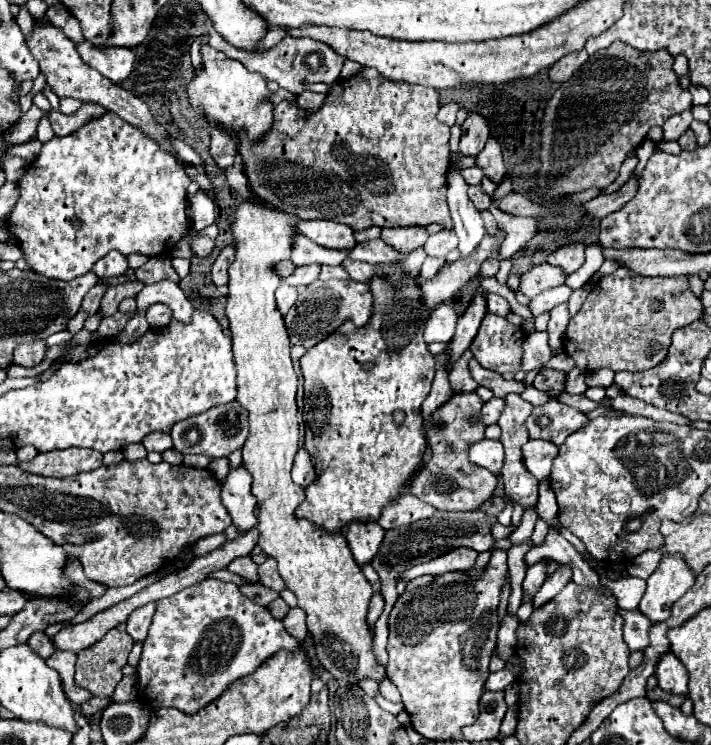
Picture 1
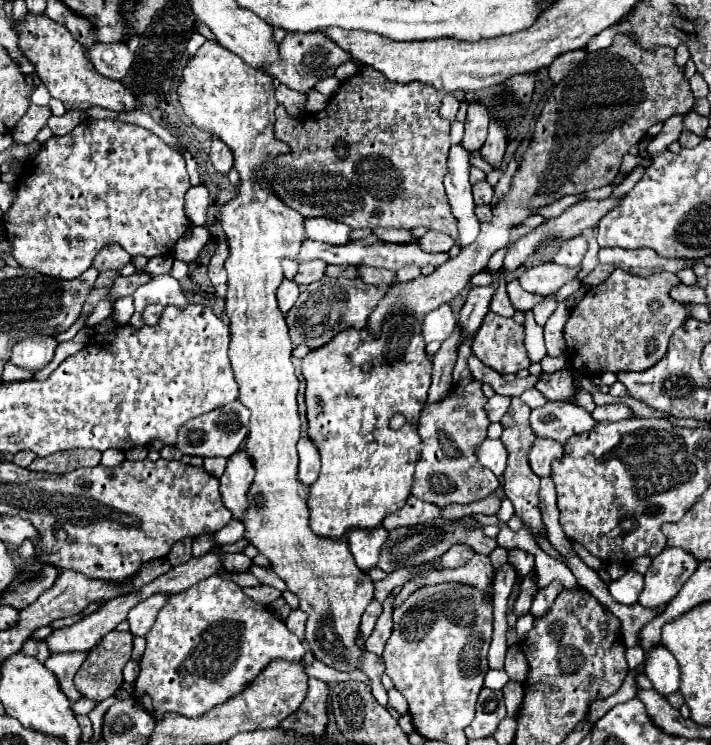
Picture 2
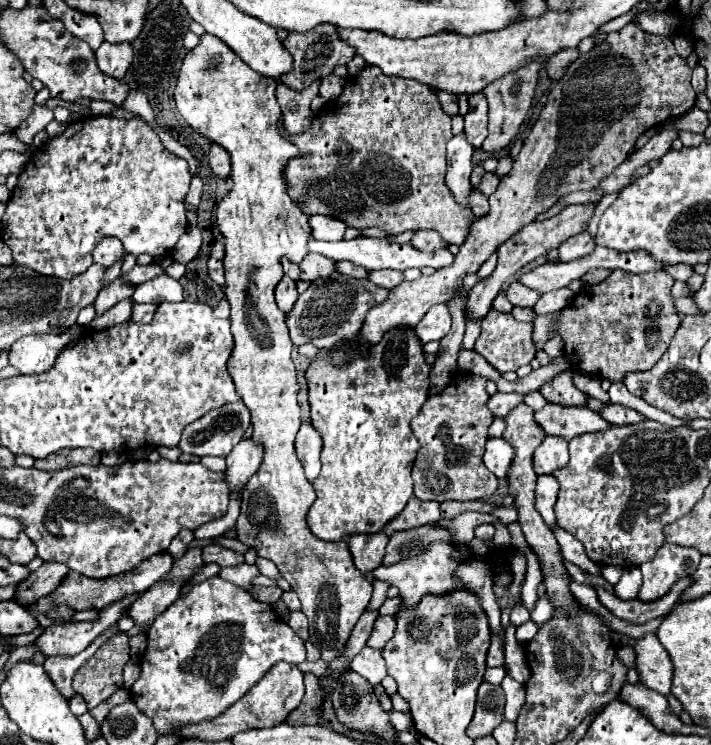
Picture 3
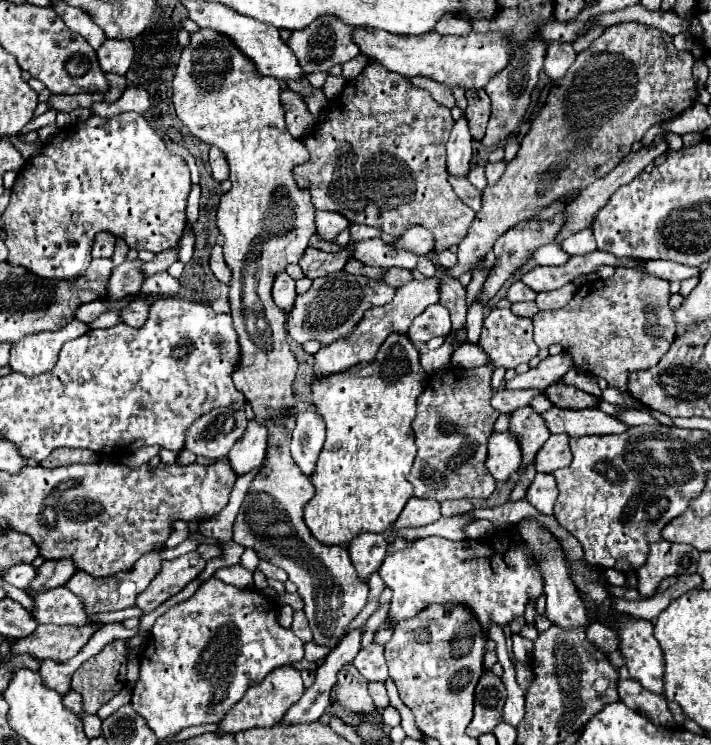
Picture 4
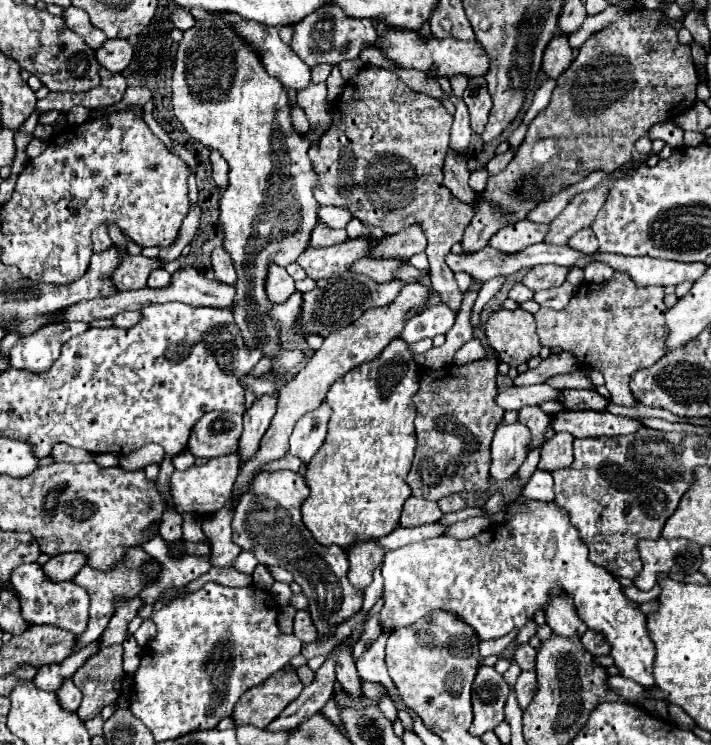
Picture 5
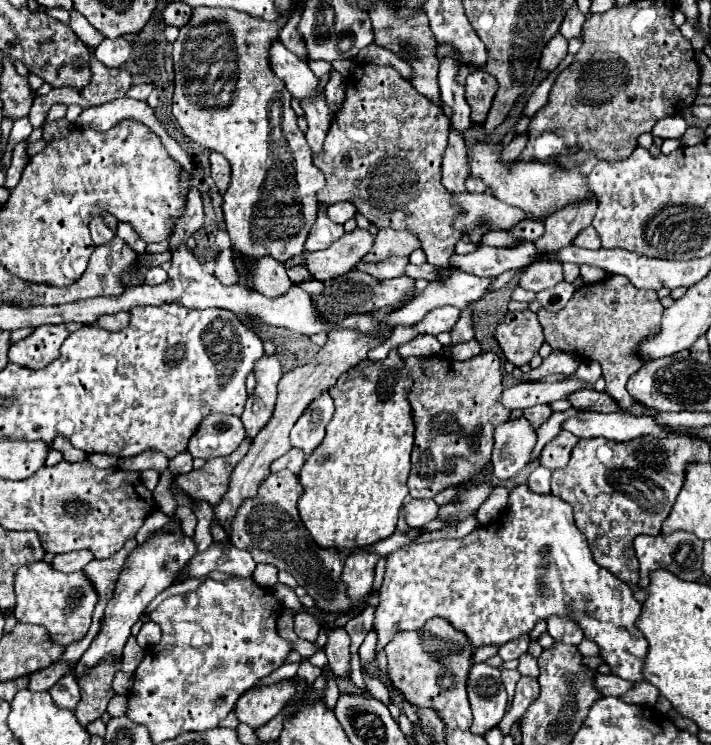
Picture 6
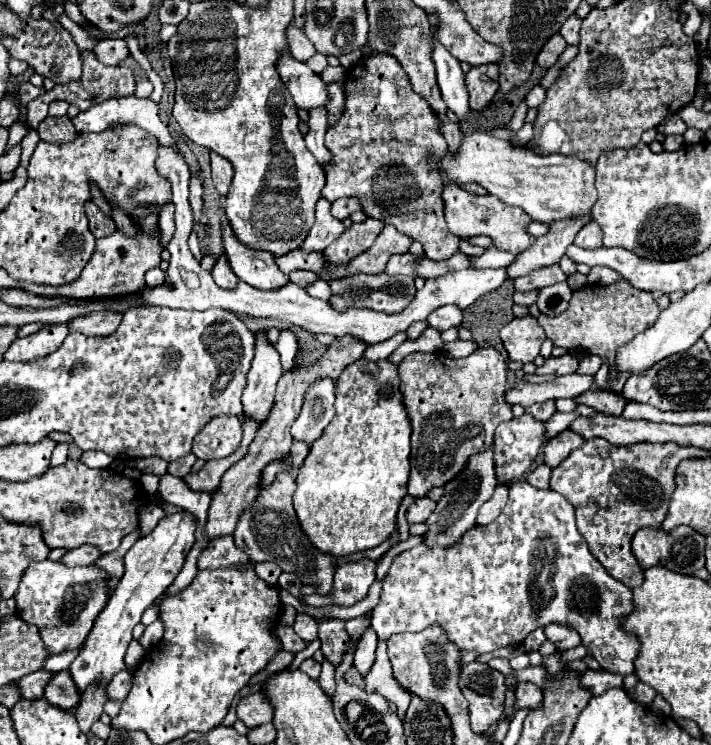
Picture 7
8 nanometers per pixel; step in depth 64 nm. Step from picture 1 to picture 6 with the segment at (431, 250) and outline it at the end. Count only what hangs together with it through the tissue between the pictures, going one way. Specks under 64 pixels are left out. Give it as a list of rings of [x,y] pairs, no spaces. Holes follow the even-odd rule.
[[[382,228],[374,238],[372,250],[364,256],[364,262],[382,262],[390,256],[410,256],[418,248],[422,248],[422,244],[412,232]]]

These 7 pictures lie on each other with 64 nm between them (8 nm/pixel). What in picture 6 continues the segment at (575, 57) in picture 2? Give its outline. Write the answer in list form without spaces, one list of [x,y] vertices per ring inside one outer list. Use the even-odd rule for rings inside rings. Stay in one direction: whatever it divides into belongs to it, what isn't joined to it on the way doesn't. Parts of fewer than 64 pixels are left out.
[[[556,34],[544,48],[542,58],[540,58],[540,68],[546,72],[554,72],[558,68],[558,64],[564,60],[564,56],[568,54],[568,40],[560,34]]]

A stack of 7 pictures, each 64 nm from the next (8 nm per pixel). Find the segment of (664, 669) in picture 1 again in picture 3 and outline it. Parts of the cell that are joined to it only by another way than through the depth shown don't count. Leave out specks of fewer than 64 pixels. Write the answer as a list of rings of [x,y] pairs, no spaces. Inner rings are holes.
[[[648,634],[642,640],[634,640],[634,650],[638,654],[636,670],[644,686],[668,696],[672,686],[672,660],[664,646],[654,634]]]

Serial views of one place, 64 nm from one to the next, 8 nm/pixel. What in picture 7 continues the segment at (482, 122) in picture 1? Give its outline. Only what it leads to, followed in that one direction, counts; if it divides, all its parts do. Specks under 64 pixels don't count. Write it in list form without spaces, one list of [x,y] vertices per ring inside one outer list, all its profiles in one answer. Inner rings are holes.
[[[496,64],[472,68],[466,74],[466,88],[470,94],[472,112],[484,110],[492,102],[494,94],[498,92],[498,68],[496,68]]]

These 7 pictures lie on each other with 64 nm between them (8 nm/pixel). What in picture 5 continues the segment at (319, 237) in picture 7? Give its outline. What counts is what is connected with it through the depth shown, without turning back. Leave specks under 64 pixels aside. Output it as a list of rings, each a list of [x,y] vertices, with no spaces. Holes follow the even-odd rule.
[[[318,224],[312,232],[312,238],[310,238],[310,246],[334,246],[334,244],[342,244],[342,240],[346,240],[346,230],[330,230],[322,224]]]

